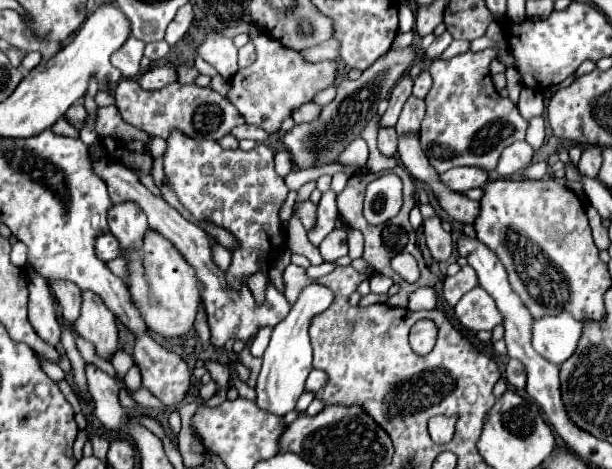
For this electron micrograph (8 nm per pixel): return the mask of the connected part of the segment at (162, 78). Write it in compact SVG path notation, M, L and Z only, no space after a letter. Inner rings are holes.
M154 67L154 69L148 69L144 75L138 77L140 87L146 91L158 91L158 89L162 89L174 81L178 81L174 67Z

